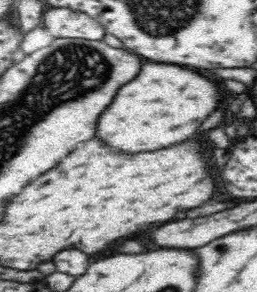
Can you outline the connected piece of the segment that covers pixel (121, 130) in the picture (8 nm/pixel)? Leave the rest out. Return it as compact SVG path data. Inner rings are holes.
M146 63L140 75L120 89L112 107L100 117L98 137L126 153L156 151L186 141L224 101L224 91L212 77L172 63Z

